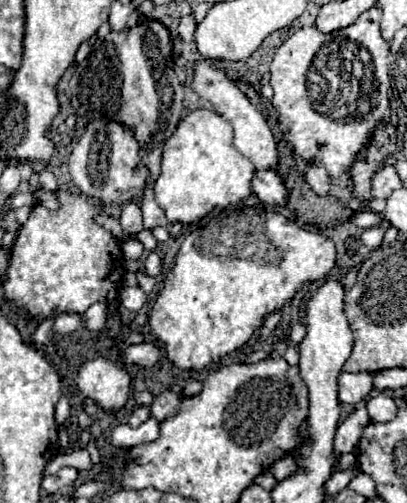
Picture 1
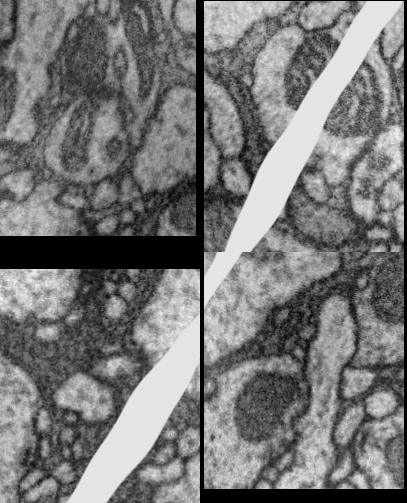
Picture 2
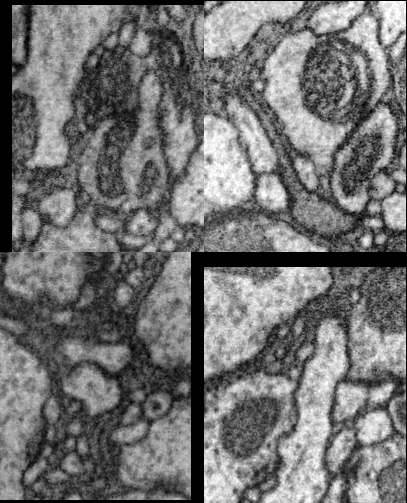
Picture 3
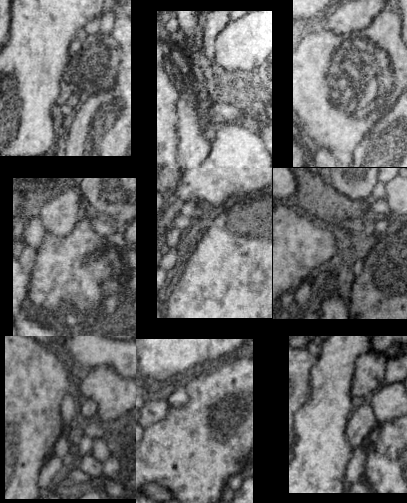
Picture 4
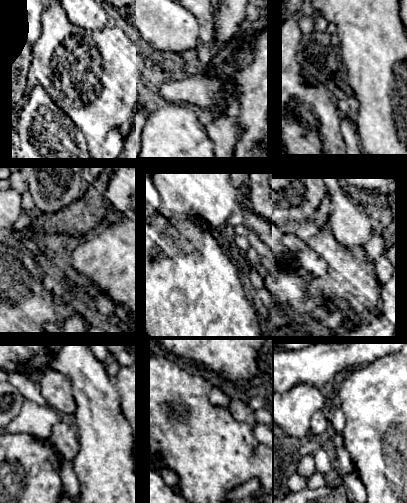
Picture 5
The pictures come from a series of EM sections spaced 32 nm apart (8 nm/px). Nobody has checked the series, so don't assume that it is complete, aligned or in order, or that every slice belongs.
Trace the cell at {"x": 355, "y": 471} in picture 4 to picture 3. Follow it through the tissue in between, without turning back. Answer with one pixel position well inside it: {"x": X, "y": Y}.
{"x": 336, "y": 494}

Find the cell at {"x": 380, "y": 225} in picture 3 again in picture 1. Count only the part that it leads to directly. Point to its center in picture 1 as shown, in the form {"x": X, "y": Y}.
{"x": 363, "y": 219}

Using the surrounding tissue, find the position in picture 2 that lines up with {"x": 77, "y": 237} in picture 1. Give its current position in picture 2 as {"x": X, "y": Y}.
{"x": 45, "y": 219}

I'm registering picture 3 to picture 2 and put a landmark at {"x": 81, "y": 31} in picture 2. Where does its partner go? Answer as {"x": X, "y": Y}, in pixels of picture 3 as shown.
{"x": 101, "y": 60}

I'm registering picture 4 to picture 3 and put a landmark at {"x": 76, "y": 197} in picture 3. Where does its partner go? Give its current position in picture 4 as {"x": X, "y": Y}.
{"x": 78, "y": 202}

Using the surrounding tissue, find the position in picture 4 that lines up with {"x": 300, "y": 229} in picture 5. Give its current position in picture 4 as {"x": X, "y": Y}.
{"x": 104, "y": 226}

